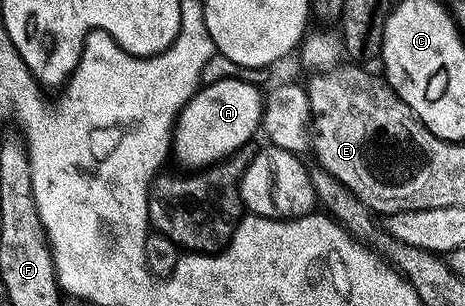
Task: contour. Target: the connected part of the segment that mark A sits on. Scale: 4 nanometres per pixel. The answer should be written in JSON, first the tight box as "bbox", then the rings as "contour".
{"bbox":[172,78,264,168],"contour":[[[238,78],[219,80],[217,83],[202,85],[193,99],[177,115],[177,125],[173,127],[172,157],[178,158],[185,168],[204,168],[214,165],[233,154],[239,147],[248,145],[253,134],[260,129],[264,119],[264,97],[254,84]]]}

